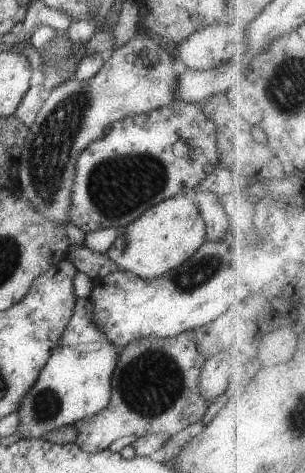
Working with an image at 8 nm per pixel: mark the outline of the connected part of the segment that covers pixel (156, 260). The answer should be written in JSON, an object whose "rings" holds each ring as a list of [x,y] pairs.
{"rings":[[[175,196],[150,207],[121,230],[107,255],[123,271],[153,279],[185,263],[206,240],[206,223],[190,196]]]}

